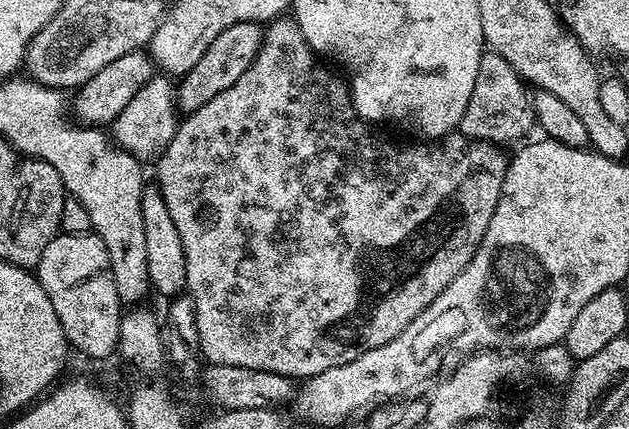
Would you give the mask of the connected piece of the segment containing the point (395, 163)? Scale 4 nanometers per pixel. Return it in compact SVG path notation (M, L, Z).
M292 17L274 18L264 31L261 50L255 56L251 68L247 68L247 72L243 72L243 76L239 76L239 80L235 80L235 84L231 84L231 88L227 88L227 92L219 92L211 100L207 100L207 104L203 104L203 108L188 115L178 125L171 144L167 144L167 152L163 152L163 156L155 163L155 169L157 169L155 184L163 192L163 200L167 200L167 208L171 211L171 220L175 220L175 228L179 228L179 238L183 240L183 256L187 260L185 290L188 298L195 304L195 324L199 328L199 344L201 345L199 354L202 359L206 358L204 360L206 363L214 366L255 368L259 372L277 372L279 376L304 380L311 376L319 376L319 372L327 372L327 368L339 368L339 364L347 364L351 360L355 360L355 356L363 356L363 352L371 352L371 348L379 348L382 344L395 340L395 336L399 336L399 332L403 332L403 328L407 328L407 324L411 324L411 320L415 320L415 316L419 316L426 310L435 300L435 296L439 296L439 292L443 292L443 288L447 288L447 284L451 284L451 280L455 280L455 276L459 276L459 272L463 272L463 268L467 268L471 256L475 256L475 252L487 232L487 224L491 224L491 216L495 216L495 204L499 204L503 176L509 167L509 158L501 151L504 149L500 145L492 142L478 142L475 138L454 132L447 135L444 140L437 140L432 144L421 144L425 146L400 146L399 143L392 142L391 139L384 138L381 134L376 134L373 131L376 129L357 115L357 109L353 106L353 96L349 92L346 79L342 75L340 78L339 75L332 74L324 64L326 65L318 55L313 53L313 49L307 44L303 32L297 27L296 21Z

